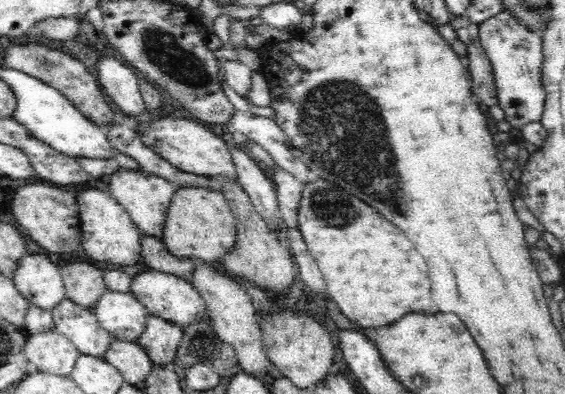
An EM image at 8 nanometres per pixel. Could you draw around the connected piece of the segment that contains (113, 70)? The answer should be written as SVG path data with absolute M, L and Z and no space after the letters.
M102 56L96 68L98 68L98 82L102 84L104 92L108 92L116 109L134 119L149 116L146 101L142 98L138 87L138 76L130 67L122 66L112 56Z

